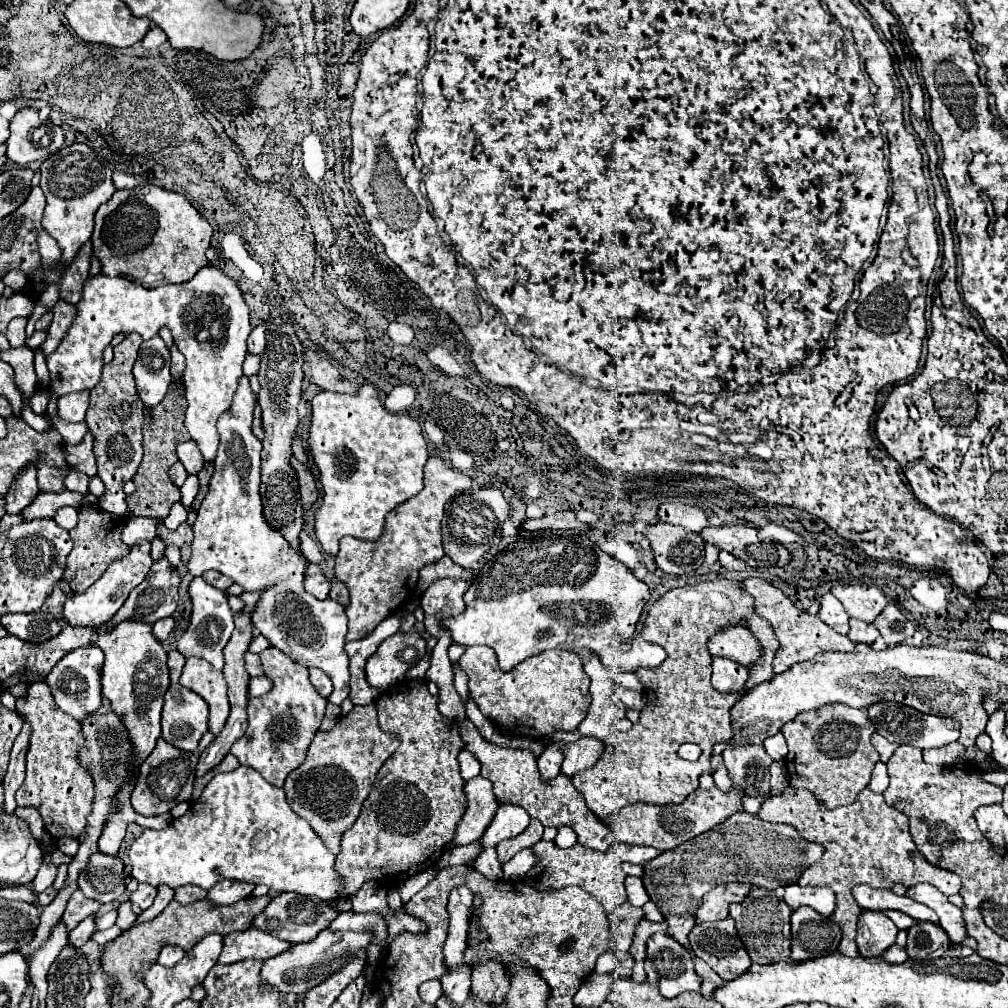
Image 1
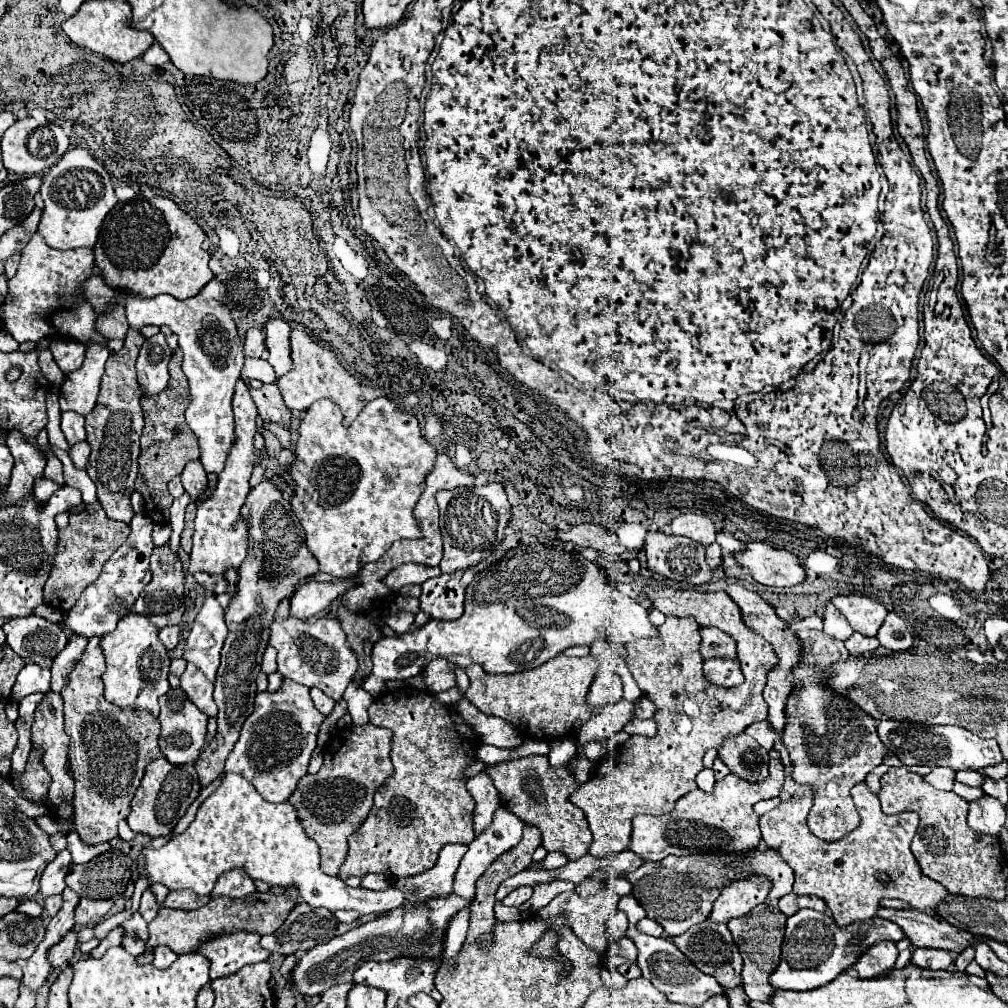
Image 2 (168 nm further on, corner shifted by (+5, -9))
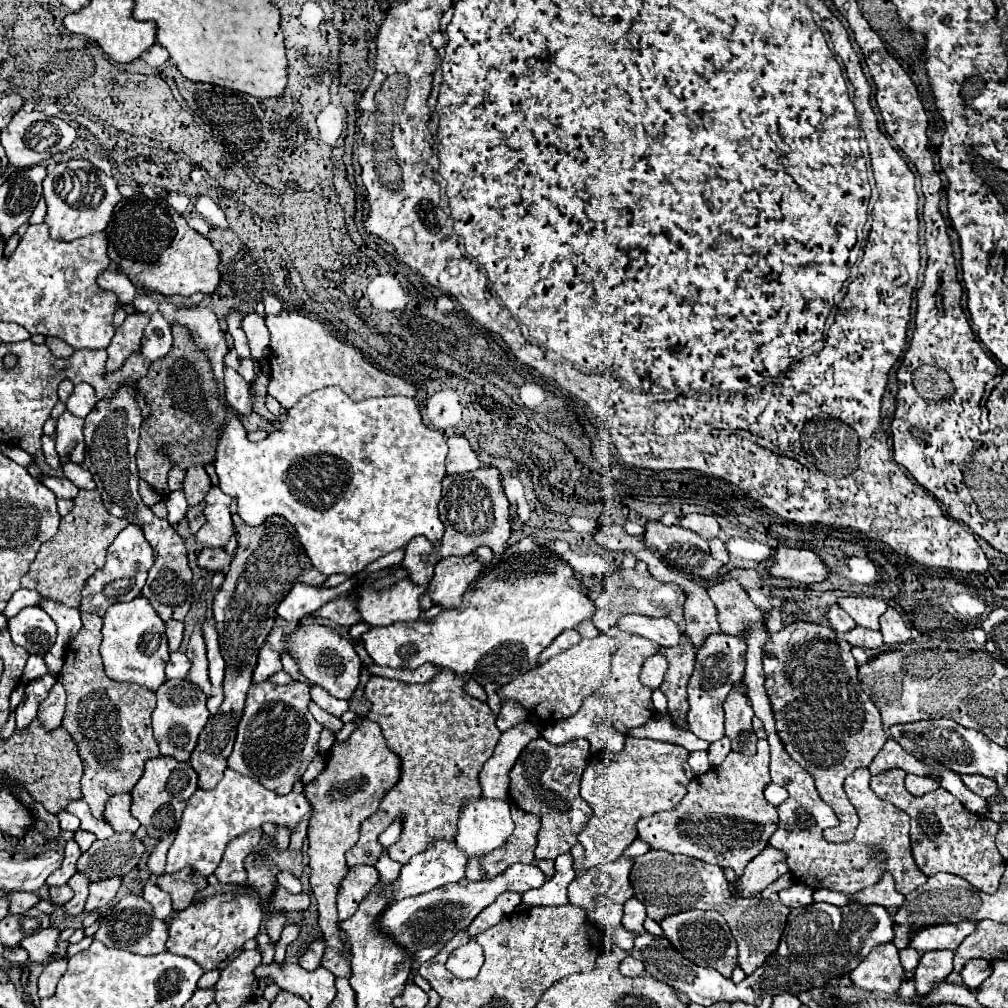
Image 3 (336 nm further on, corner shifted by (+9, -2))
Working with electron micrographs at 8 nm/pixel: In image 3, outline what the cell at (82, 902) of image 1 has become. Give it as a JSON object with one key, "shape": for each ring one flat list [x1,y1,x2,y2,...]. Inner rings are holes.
{"shape":[[120,876,92,882,90,884,90,896,86,900,86,912,96,912,96,910,102,910,104,906,108,906,114,900,120,884,122,884]]}

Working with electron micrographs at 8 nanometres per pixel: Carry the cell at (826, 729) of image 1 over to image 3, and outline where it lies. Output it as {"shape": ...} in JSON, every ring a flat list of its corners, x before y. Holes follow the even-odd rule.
{"shape":[[794,622,784,626,780,632,772,634,768,642,764,644,764,676,766,676,766,694,772,704,772,714,776,722,778,738,782,740,786,752,794,762,798,762,802,768,806,768,816,788,826,804,832,806,836,812,840,824,838,828,828,828,824,832,824,838,828,842,848,842,854,836,854,830,858,826,858,816,854,806,850,804,842,784,846,776,850,776,860,766,870,766,874,756,882,750,882,746,888,740,888,734,882,726,880,712,870,700,870,696,860,688,858,682,858,666,856,660,850,654,850,644,844,640,844,634,818,626,812,622]]}

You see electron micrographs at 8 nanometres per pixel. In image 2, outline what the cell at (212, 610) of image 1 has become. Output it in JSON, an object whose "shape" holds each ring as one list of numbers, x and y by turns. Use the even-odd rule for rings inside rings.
{"shape":[[208,595,192,623,182,655,184,661,194,663,208,677,208,681,214,681,216,677,226,633,228,629,224,621,224,609,214,595]]}

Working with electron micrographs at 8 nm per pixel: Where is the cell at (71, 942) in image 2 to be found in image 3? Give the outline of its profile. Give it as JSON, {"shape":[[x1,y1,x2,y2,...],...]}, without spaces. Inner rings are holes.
{"shape":[[48,928,44,932,38,932,34,936,28,936,20,942,20,946,28,952,32,962,44,962,50,958,56,950,56,940,58,940,60,930,58,928]]}

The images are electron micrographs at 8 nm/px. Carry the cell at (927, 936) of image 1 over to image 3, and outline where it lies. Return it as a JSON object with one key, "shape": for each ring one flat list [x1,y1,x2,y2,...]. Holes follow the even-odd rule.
{"shape":[[948,950,922,954,922,960,914,970,916,994,926,996,928,990,932,990,938,982,946,980,946,976,952,972,952,958,954,958,954,952,948,952]]}

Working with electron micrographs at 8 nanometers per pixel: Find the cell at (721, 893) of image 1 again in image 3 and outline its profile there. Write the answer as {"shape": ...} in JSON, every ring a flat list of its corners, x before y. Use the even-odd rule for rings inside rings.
{"shape":[[768,846,768,848,764,848,762,854,758,854,748,864,748,868,744,870,744,876,738,878,738,886,742,890,740,892,734,890,734,892,740,898,756,896,786,872,788,872,786,854,782,850,778,850,778,848,774,848,774,846]]}

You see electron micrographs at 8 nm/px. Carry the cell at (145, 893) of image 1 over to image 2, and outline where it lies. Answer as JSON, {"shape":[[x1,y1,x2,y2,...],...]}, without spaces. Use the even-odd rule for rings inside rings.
{"shape":[[146,889,144,893,142,893,142,899,140,899,140,907,138,907,138,911,140,911,140,915,150,923,154,917,156,917,156,913,158,913,158,905,156,905,156,899,154,899,154,893,150,891,150,889]]}

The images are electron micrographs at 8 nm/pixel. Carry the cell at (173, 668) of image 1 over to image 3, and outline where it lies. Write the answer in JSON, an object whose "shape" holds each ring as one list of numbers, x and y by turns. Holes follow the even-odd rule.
{"shape":[[172,652,170,662,166,664,166,676,168,678,186,678,190,672,190,660,184,652]]}

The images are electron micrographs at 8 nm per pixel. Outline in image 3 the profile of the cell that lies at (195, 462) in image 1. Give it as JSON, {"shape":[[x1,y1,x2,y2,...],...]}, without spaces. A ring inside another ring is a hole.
{"shape":[[192,466,186,472,186,480,184,480,184,494,190,506,200,504,206,498,206,492,210,490,210,478,204,470,204,466]]}

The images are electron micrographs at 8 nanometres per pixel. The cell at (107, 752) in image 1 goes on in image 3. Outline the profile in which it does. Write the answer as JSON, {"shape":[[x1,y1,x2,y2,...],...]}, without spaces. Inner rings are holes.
{"shape":[[82,612,82,628,76,634,76,638,70,642,66,662,58,674,58,682,64,684,68,692,68,704,64,712,62,726,72,734,72,738,78,744,80,758,84,762,84,776,82,776,82,796,90,804,92,814,96,818,102,818,104,804,108,802,110,796,118,792,130,792,138,780,144,774,144,764,152,758,158,758,158,744,152,736,152,724,150,724,150,714,156,708,156,694,140,684,124,684,124,682,114,682,106,676,104,664,100,658,100,644,102,644,102,618,92,614,92,612]]}

